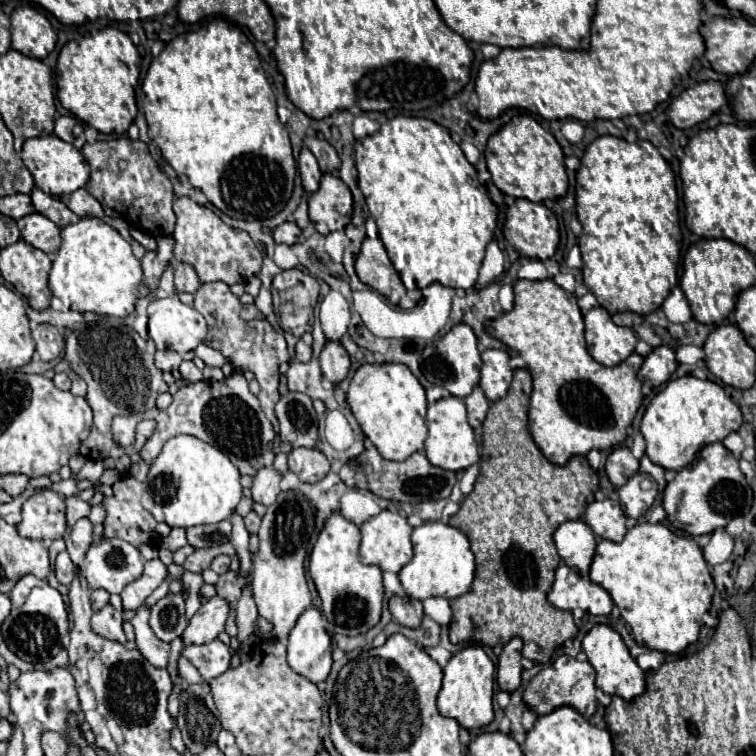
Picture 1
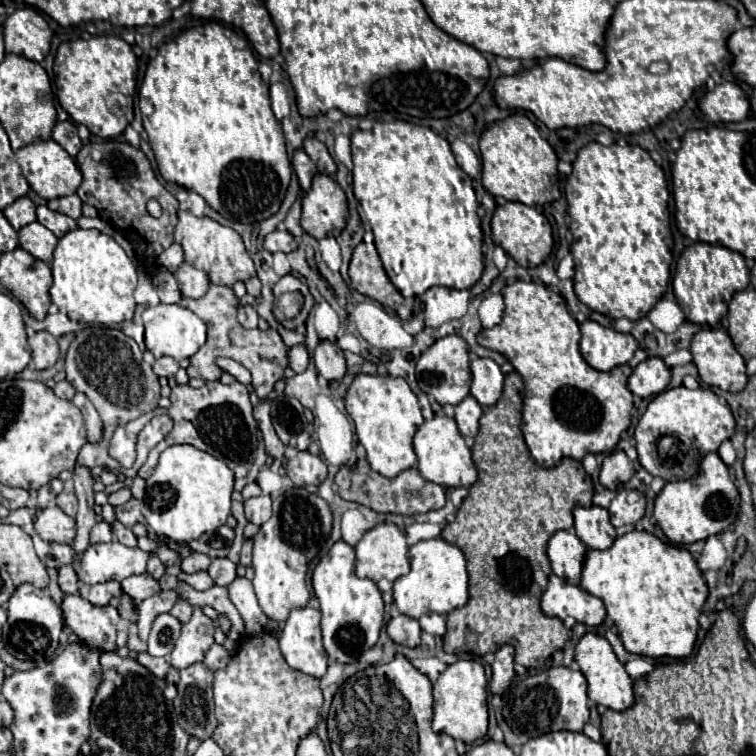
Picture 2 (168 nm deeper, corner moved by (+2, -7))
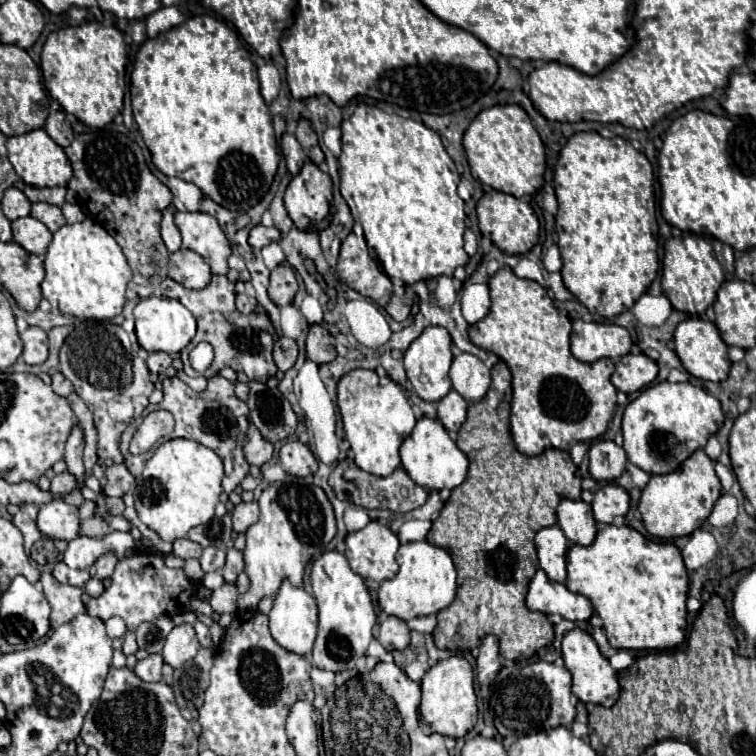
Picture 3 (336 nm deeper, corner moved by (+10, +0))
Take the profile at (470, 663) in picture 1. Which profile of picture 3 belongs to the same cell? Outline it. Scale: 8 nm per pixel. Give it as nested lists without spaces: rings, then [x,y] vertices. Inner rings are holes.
[[[448,657],[438,661],[434,667],[426,671],[422,677],[422,703],[420,703],[420,721],[426,735],[440,733],[446,737],[460,739],[476,725],[478,717],[478,705],[476,705],[476,693],[474,693],[474,673],[470,663],[460,657]]]

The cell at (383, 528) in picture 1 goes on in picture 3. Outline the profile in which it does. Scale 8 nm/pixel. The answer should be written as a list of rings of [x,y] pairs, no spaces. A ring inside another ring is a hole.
[[[370,521],[364,529],[346,537],[346,559],[354,573],[362,579],[374,579],[378,583],[392,579],[398,573],[396,551],[400,541],[380,521]]]

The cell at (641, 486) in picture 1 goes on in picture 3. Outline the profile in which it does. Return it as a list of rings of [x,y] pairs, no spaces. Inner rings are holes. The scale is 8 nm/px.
[[[606,485],[594,493],[592,511],[598,523],[610,525],[614,517],[626,515],[628,507],[630,507],[630,497],[626,489],[622,489],[620,485]]]

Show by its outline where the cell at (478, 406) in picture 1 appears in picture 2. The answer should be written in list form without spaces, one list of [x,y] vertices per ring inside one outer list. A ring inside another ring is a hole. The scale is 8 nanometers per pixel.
[[[466,396],[454,410],[454,418],[458,422],[458,428],[470,448],[474,446],[474,438],[478,434],[480,416],[482,416],[482,408],[474,396]]]

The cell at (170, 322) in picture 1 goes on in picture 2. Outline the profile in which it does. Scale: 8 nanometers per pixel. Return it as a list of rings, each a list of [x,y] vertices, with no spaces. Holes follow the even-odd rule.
[[[158,304],[150,306],[142,314],[145,327],[145,345],[156,358],[160,356],[172,356],[174,360],[192,358],[206,342],[206,324],[188,308],[182,308],[180,304]]]

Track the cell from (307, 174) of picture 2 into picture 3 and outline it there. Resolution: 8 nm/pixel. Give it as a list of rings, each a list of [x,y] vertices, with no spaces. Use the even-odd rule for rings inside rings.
[[[284,133],[280,141],[280,151],[286,161],[288,171],[292,175],[298,173],[298,169],[304,165],[306,161],[306,153],[302,151],[300,143],[296,141],[296,137],[292,133]]]

